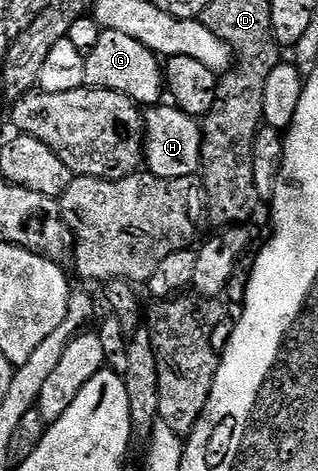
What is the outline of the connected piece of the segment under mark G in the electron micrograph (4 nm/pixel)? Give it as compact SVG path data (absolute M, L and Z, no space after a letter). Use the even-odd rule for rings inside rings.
M106 30L86 56L86 84L91 88L122 92L131 96L139 106L157 106L163 103L164 89L168 83L158 53L128 34Z

